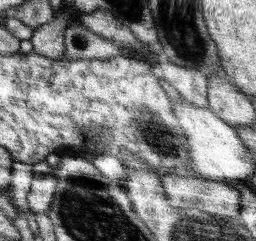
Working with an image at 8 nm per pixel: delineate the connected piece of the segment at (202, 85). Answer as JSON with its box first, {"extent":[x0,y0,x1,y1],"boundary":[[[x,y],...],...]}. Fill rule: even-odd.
{"extent":[158,62,208,106],"boundary":[[[171,62],[158,64],[158,75],[169,82],[175,90],[192,104],[208,106],[208,79],[197,71],[175,66]]]}

